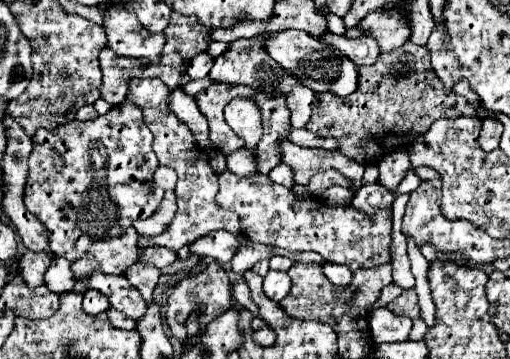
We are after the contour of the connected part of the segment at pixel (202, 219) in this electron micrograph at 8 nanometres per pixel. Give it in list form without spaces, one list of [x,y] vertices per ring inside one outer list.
[[[133,78],[129,82],[127,100],[133,100],[133,104],[137,104],[143,110],[143,120],[155,138],[153,140],[153,152],[157,154],[159,164],[171,166],[179,176],[177,188],[175,188],[179,208],[177,208],[175,218],[171,220],[171,224],[167,226],[167,230],[163,234],[153,236],[153,238],[139,236],[137,246],[139,248],[163,246],[163,248],[173,248],[177,252],[183,246],[191,244],[195,238],[207,236],[207,234],[217,232],[217,230],[227,230],[231,234],[237,234],[239,232],[239,216],[235,212],[223,210],[215,204],[215,194],[219,188],[217,174],[213,174],[213,170],[209,166],[209,158],[205,156],[205,152],[201,152],[197,148],[195,138],[189,132],[189,126],[185,122],[177,120],[177,116],[169,110],[167,94],[169,94],[169,88],[159,78],[147,78],[147,80]]]

